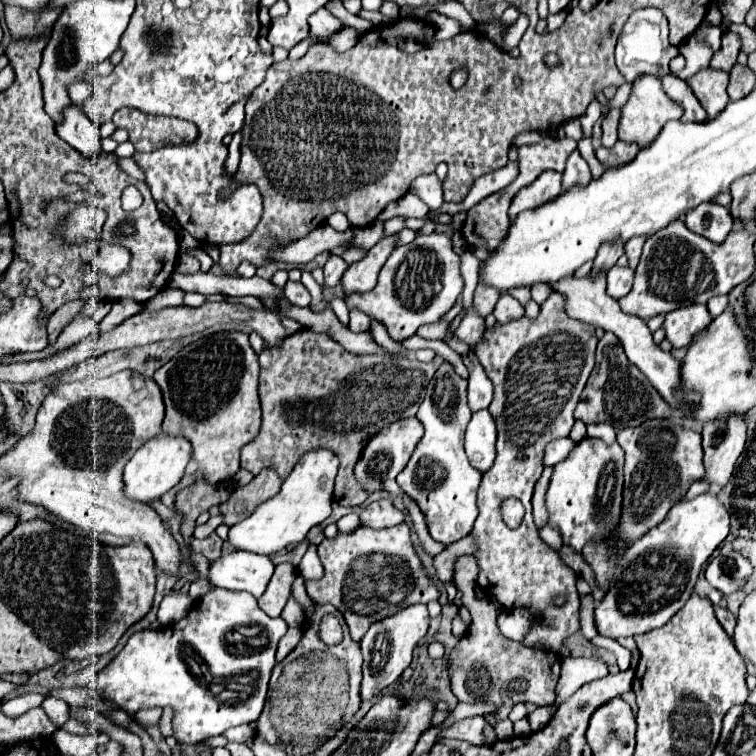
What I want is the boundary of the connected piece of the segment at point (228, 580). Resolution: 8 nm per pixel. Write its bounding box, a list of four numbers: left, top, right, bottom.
[208,550,274,598]

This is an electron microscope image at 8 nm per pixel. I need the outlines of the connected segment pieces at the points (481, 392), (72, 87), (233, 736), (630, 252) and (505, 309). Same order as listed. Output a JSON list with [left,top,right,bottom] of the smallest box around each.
[[462,350,492,412],[68,82,92,106],[224,722,256,742],[626,236,648,270],[494,294,524,324]]

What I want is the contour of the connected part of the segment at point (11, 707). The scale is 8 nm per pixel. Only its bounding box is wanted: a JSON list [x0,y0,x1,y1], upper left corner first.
[2,694,44,716]

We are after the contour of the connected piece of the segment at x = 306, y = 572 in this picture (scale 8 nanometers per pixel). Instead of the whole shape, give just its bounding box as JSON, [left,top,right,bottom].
[298,546,322,578]

